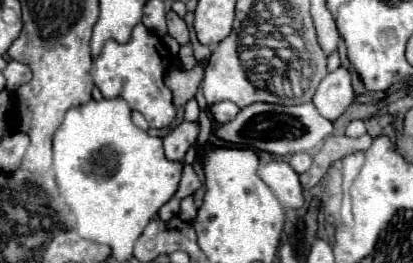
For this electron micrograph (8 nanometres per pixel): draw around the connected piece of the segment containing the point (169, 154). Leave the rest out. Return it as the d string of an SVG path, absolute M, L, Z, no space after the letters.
M183 121L179 127L175 127L165 139L163 139L163 145L165 145L165 157L169 161L183 161L187 149L197 141L197 135L199 135L199 125L197 123L189 123L189 121Z

